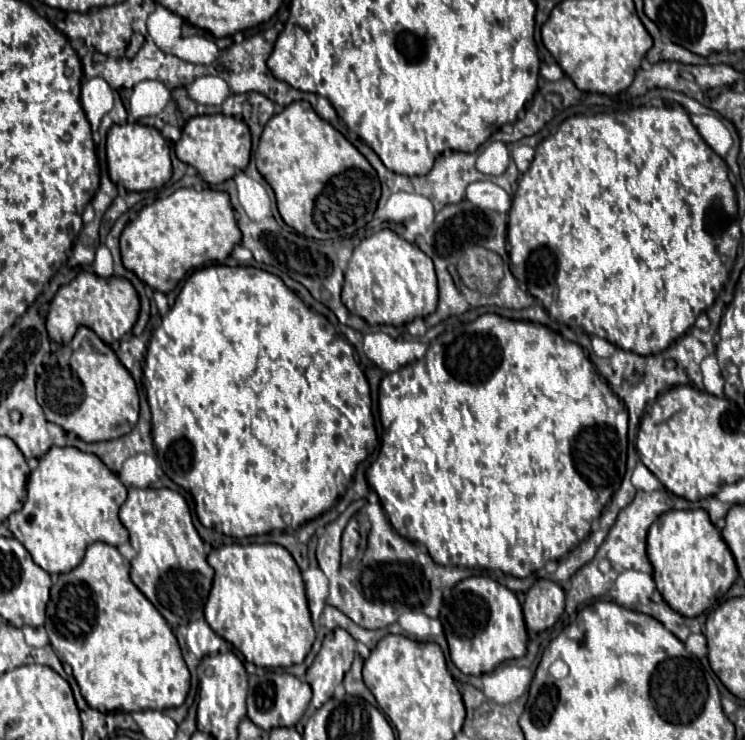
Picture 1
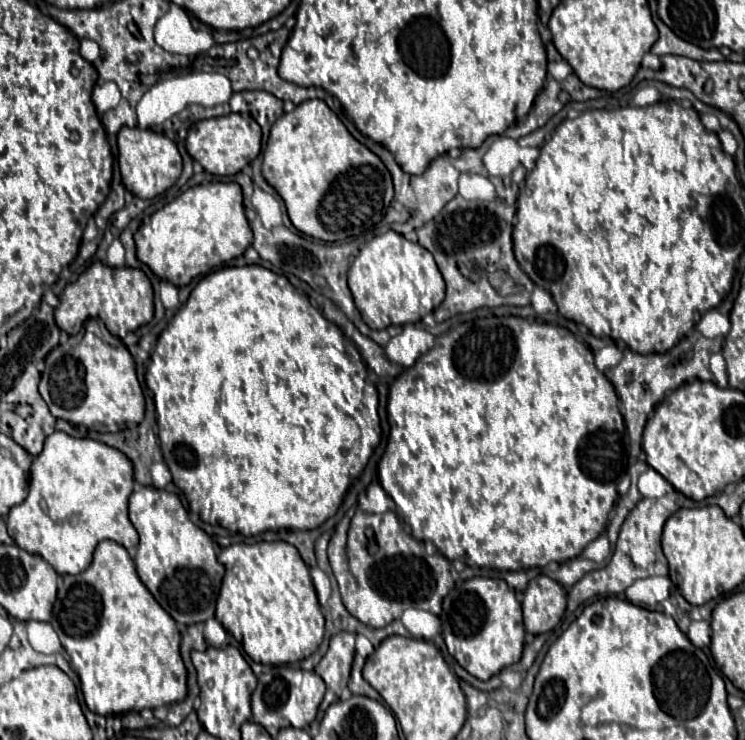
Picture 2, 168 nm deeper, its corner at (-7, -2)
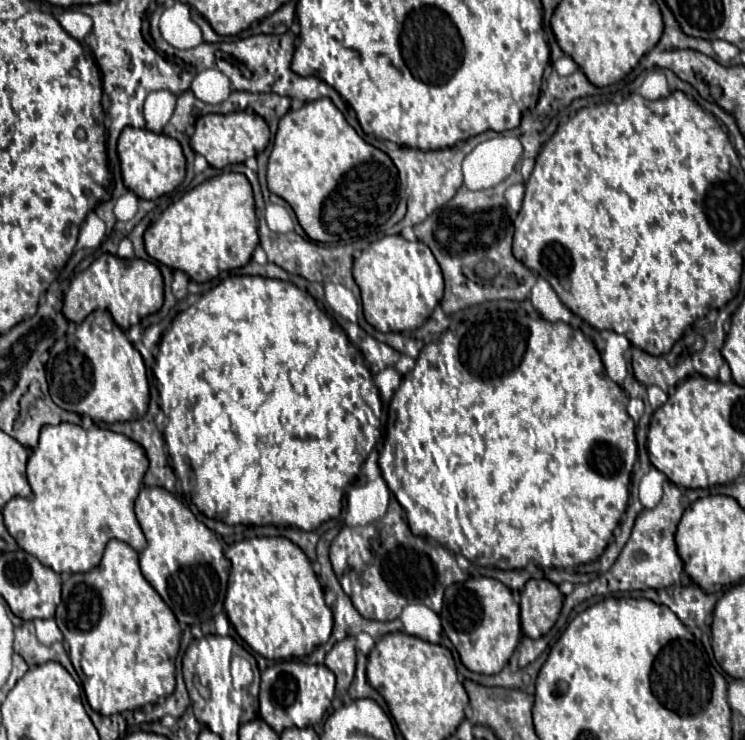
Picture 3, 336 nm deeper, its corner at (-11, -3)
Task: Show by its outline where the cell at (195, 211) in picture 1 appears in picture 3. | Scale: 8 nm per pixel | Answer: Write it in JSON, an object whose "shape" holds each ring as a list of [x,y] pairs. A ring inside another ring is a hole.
{"shape":[[[221,173],[221,175],[215,175],[213,179],[197,185],[195,189],[185,193],[177,203],[169,205],[161,213],[161,217],[145,231],[147,253],[171,269],[185,271],[197,283],[217,279],[225,271],[247,265],[257,243],[259,243],[259,233],[257,233],[253,191],[251,191],[249,179],[243,173]]]}

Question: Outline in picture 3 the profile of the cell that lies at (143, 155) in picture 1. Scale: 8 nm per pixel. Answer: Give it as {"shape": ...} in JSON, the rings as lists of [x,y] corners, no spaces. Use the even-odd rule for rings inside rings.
{"shape":[[[125,127],[117,141],[117,155],[119,155],[125,187],[141,199],[157,199],[165,193],[171,193],[185,177],[185,157],[181,145],[179,141],[163,133]]]}

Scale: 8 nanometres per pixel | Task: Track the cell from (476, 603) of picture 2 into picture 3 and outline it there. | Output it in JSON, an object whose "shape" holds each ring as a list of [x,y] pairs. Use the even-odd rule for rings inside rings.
{"shape":[[[467,577],[465,581],[447,587],[439,615],[443,621],[443,631],[453,641],[463,665],[469,671],[483,675],[499,673],[519,645],[519,605],[513,601],[511,591],[497,579]]]}

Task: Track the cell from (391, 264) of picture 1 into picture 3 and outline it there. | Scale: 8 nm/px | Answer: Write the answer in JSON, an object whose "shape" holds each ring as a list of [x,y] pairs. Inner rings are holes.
{"shape":[[[387,235],[375,243],[371,243],[359,259],[353,263],[353,277],[355,283],[359,285],[361,291],[361,303],[363,303],[363,313],[369,325],[379,329],[381,333],[387,331],[413,331],[421,327],[427,317],[433,313],[435,305],[443,297],[443,275],[441,267],[435,261],[431,249],[421,243],[421,241],[407,241],[401,235]]]}

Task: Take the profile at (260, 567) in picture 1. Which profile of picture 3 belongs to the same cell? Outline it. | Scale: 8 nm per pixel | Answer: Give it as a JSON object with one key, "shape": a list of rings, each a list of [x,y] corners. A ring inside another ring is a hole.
{"shape":[[[253,537],[228,545],[225,557],[231,561],[229,587],[225,597],[225,613],[241,639],[265,659],[295,659],[309,655],[317,645],[323,645],[333,627],[331,609],[325,605],[323,587],[307,559],[307,555],[285,537]]]}

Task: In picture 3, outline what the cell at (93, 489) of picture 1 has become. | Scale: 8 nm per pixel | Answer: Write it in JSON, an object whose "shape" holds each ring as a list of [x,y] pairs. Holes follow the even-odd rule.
{"shape":[[[75,423],[43,425],[39,445],[27,461],[33,501],[13,497],[3,507],[5,525],[25,553],[37,557],[55,573],[91,571],[99,565],[109,539],[119,539],[141,553],[147,539],[133,505],[147,467],[145,449],[127,435],[97,425],[91,429]]]}

